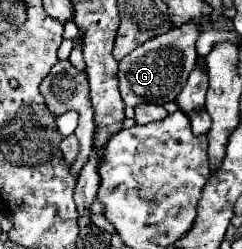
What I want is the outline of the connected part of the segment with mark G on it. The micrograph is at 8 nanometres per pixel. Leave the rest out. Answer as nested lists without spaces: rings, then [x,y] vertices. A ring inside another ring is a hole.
[[[184,24],[180,28],[172,28],[162,36],[154,36],[152,40],[140,44],[134,52],[120,60],[118,82],[120,94],[126,106],[136,108],[138,104],[166,104],[174,102],[182,92],[188,74],[196,66],[196,38],[200,36],[198,28],[192,24]]]

